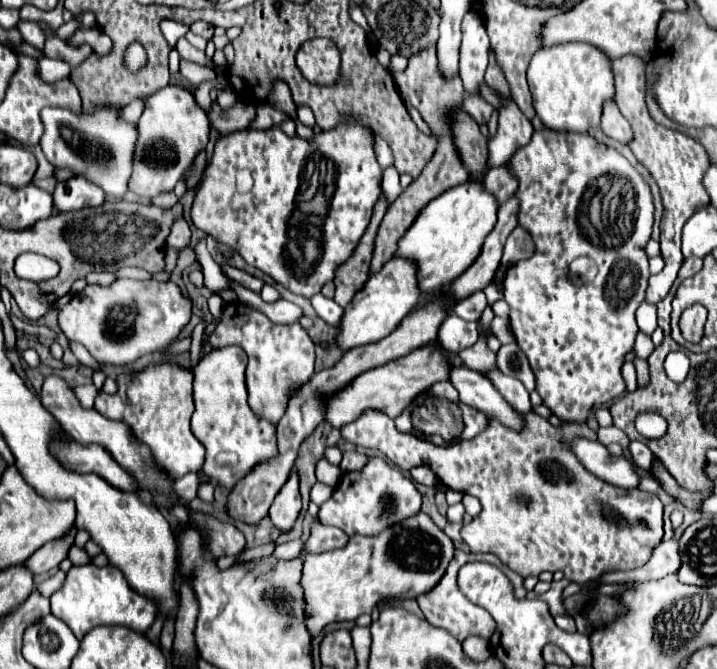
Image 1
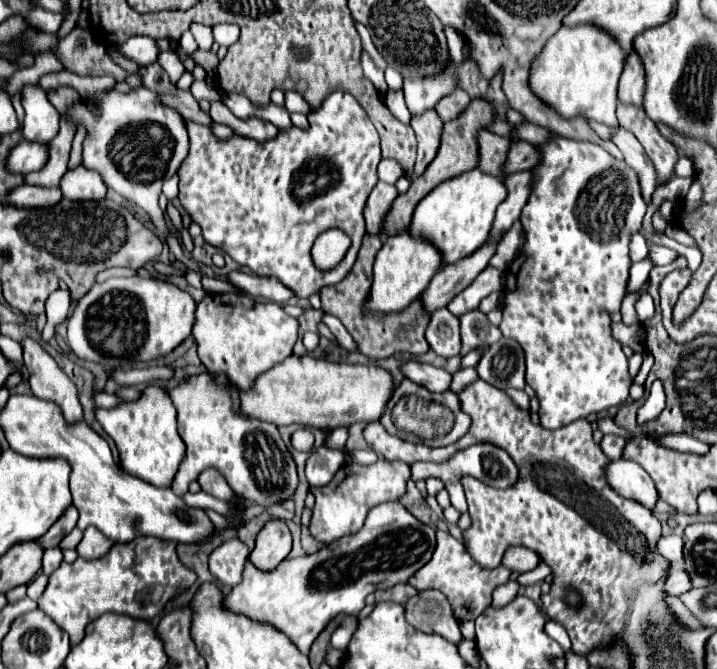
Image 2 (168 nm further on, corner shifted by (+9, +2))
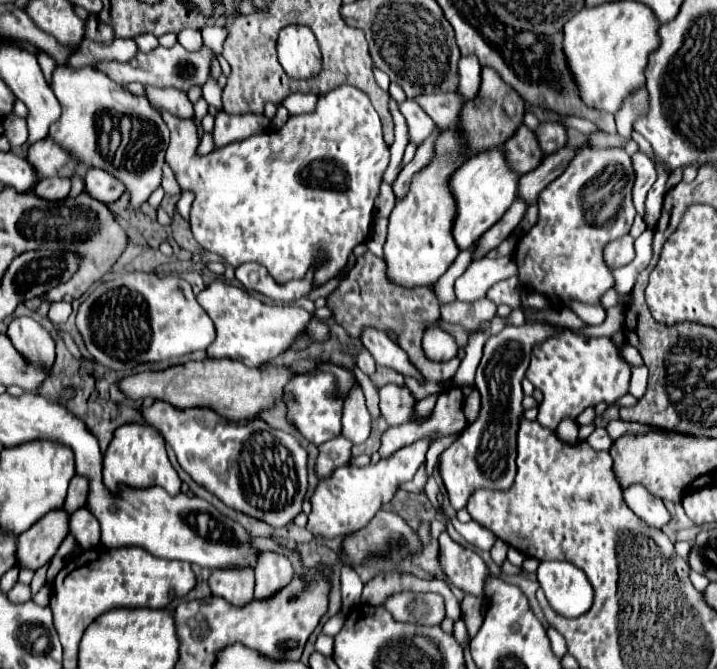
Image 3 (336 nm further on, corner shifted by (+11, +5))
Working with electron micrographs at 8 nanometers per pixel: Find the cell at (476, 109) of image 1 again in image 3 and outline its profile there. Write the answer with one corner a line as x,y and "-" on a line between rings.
430,93
418,95
414,101
424,109
424,113
436,123
438,129
450,127
460,113
460,97
456,93

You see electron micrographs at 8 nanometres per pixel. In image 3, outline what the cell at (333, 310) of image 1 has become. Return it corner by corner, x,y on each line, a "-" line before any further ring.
360,349
358,355
356,355
356,365
358,369
364,373
364,375
374,375
376,373
376,363
372,359
372,355
368,353
368,349

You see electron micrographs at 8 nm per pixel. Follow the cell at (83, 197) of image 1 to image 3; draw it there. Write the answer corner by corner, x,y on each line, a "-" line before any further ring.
92,167
86,175
86,191
94,199
110,205
124,195
124,185
120,185
120,181
116,181
116,177
112,177
110,173
104,173
104,169

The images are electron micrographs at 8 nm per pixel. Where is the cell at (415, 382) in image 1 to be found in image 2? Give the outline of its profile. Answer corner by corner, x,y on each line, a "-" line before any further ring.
288,356
268,372
260,374
254,388
240,392
242,412
250,418
272,422
276,426
304,424
324,432
356,422
376,422
388,404
394,378
376,362
370,364
334,364
312,356

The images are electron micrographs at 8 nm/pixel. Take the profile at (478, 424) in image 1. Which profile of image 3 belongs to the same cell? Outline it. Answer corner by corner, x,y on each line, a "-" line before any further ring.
384,385
380,389
380,411
388,425
408,423
408,417
414,411
414,397
406,387

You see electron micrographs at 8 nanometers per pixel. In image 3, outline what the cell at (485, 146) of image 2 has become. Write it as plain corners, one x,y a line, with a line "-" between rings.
522,125
514,137
510,137
504,143
506,155
508,155
508,163
514,171
518,171
520,175
536,169
540,165
540,161
544,159
544,153
540,149
540,145
536,143
536,133
532,129
528,129
526,125

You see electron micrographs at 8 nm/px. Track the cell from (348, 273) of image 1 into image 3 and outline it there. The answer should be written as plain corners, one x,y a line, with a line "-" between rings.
370,251
362,255
356,265
350,269
348,277
330,293
328,307
334,311
334,319
348,331
352,337
360,337
362,327
376,327
380,331
390,329
396,331
400,347
408,353
410,361
424,373
424,379
428,381
450,381
456,375
456,369
460,365
460,359
454,357
446,363
434,363
424,357
424,351
420,347
422,341
422,327
430,321
440,319
438,299
432,289
428,287
416,287
416,289
404,289
400,285
392,285
388,281
384,261
372,255

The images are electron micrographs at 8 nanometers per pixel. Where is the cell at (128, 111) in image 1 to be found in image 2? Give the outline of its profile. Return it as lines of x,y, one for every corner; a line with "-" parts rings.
83,125
77,126
75,136
72,142
72,149
68,162
68,169
79,166
82,161
82,143
85,139
86,129

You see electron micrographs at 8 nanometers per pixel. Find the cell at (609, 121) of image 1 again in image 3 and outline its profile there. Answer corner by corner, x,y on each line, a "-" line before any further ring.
642,151
632,155
632,161
634,161
634,171
636,171
634,207
636,207
638,215
644,215
644,201
646,201
646,195
648,195
650,187
656,181
656,169
654,169
654,163

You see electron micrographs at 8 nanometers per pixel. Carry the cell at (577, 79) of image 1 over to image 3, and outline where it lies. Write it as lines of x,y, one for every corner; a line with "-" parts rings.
612,1
584,7
564,25
564,53
578,85
580,97
588,107
616,113
624,99
646,85
644,69
650,53
660,47
660,23
652,9
640,1

